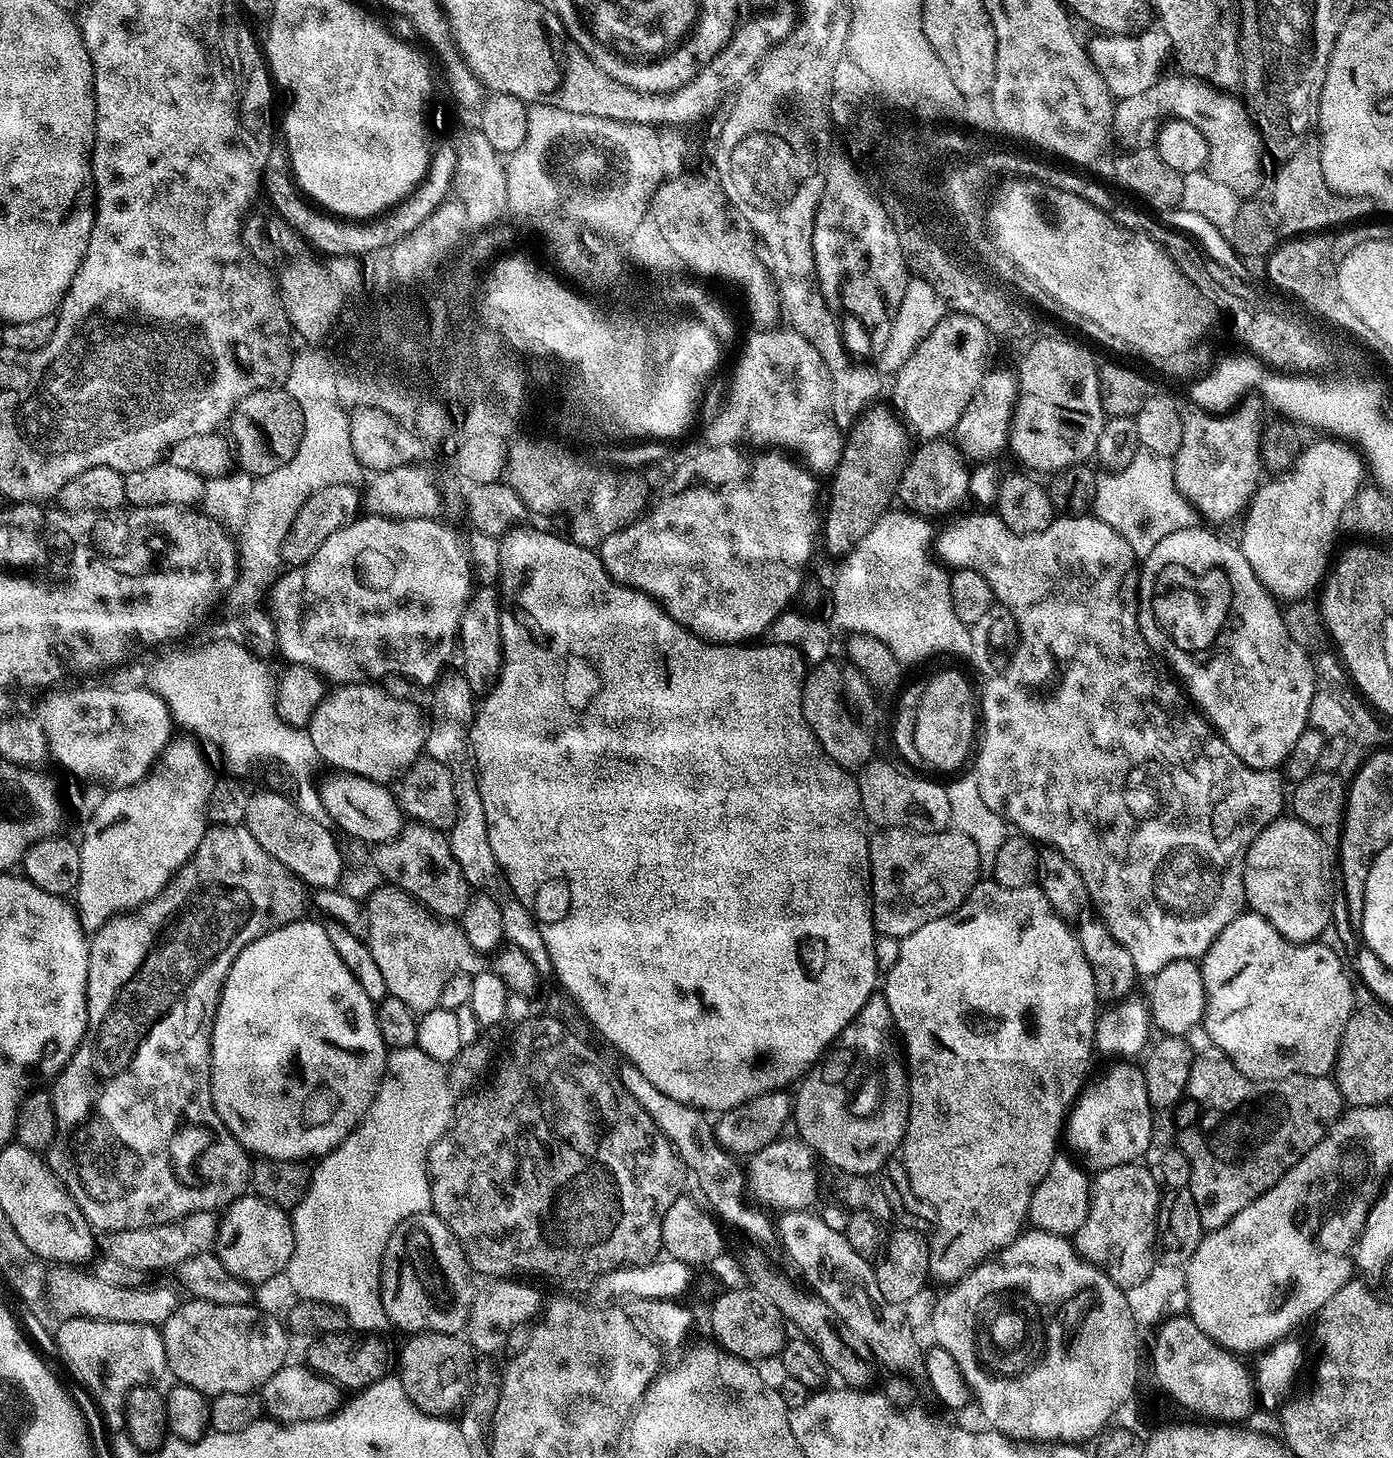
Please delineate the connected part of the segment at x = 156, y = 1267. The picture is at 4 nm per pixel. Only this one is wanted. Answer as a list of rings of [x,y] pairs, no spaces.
[[[215,1211],[195,1212],[158,1226],[110,1232],[103,1237],[102,1252],[105,1257],[128,1268],[129,1273],[160,1272],[163,1268],[171,1269],[181,1264],[194,1254],[209,1251],[215,1245],[220,1222],[221,1217]]]

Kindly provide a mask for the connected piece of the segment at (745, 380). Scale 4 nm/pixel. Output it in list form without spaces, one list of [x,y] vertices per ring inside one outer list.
[[[784,326],[779,330],[766,330],[761,333],[762,343],[748,344],[740,352],[736,365],[732,368],[732,381],[728,384],[728,397],[720,408],[720,413],[704,428],[704,436],[713,448],[731,448],[743,445],[743,440],[756,446],[775,446],[789,453],[804,455],[803,463],[813,473],[831,473],[838,459],[836,444],[836,424],[832,421],[834,409],[832,398],[833,385],[828,372],[824,369],[822,356],[802,334]]]

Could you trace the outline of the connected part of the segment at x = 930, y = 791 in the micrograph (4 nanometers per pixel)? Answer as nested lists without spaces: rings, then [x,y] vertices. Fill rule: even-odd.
[[[869,759],[855,773],[858,794],[860,795],[860,805],[864,811],[864,819],[869,825],[881,828],[909,828],[912,832],[943,832],[951,825],[950,800],[948,798],[947,787],[936,780],[923,780],[920,774],[910,774],[899,772],[892,764],[887,764],[884,760]]]

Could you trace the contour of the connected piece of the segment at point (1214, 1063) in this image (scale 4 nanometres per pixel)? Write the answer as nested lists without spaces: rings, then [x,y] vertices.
[[[1197,1055],[1192,1061],[1192,1069],[1190,1070],[1190,1078],[1186,1082],[1184,1090],[1184,1098],[1178,1105],[1178,1111],[1175,1113],[1176,1124],[1180,1128],[1184,1128],[1180,1132],[1180,1140],[1178,1146],[1186,1154],[1186,1158],[1190,1158],[1190,1182],[1188,1183],[1188,1191],[1191,1192],[1194,1202],[1198,1206],[1198,1218],[1202,1222],[1205,1233],[1218,1230],[1222,1226],[1226,1226],[1226,1222],[1230,1222],[1230,1218],[1234,1218],[1253,1200],[1257,1200],[1266,1190],[1270,1190],[1285,1176],[1288,1169],[1292,1165],[1299,1162],[1313,1146],[1324,1137],[1325,1132],[1340,1119],[1345,1111],[1344,1095],[1338,1090],[1335,1079],[1331,1075],[1326,1076],[1287,1076],[1281,1080],[1251,1080],[1246,1074],[1242,1074],[1232,1065],[1232,1061],[1223,1055],[1216,1056],[1200,1056]]]

